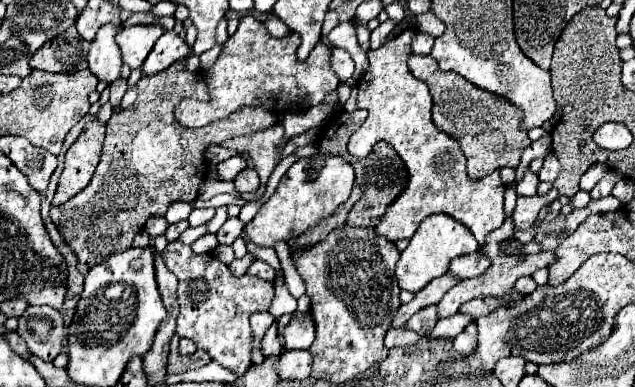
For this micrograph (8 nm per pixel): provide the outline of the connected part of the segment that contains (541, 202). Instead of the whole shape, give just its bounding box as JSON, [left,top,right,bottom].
[512,188,559,230]

